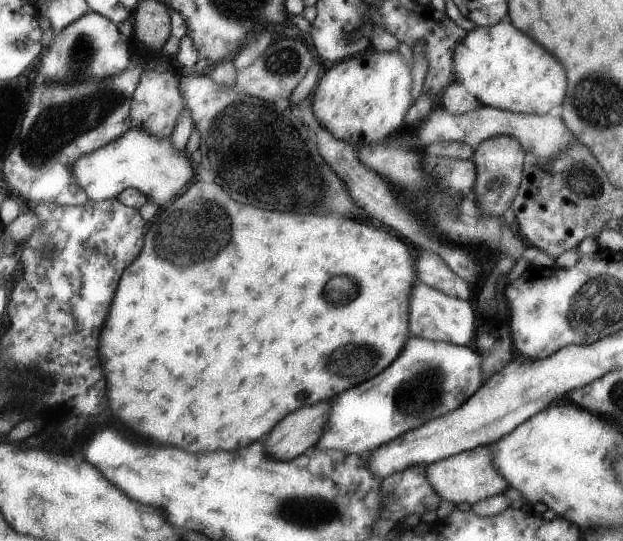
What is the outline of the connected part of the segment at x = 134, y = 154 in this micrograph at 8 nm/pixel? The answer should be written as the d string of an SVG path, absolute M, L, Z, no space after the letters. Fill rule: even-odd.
M132 126L122 138L82 157L73 172L91 199L105 201L119 197L126 189L134 187L150 201L164 206L181 195L188 188L188 180L192 182L194 176L192 162L186 158L185 150L175 149L170 138L158 138L141 127Z

